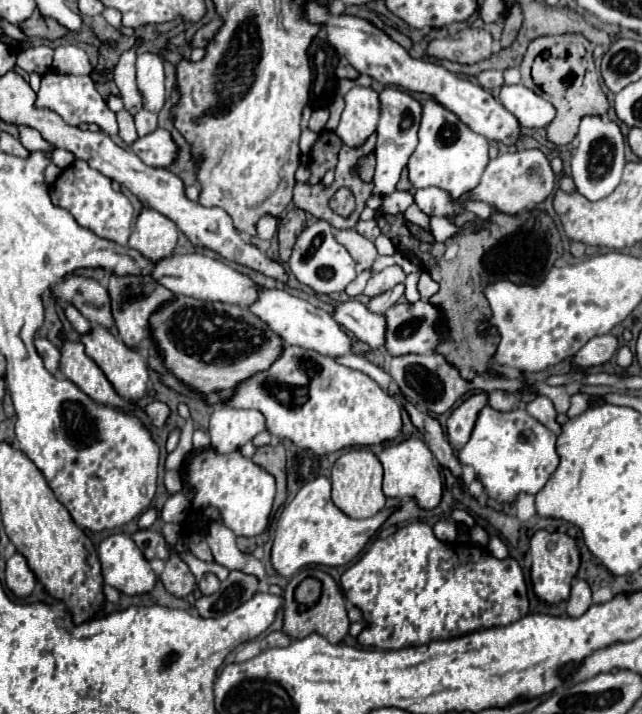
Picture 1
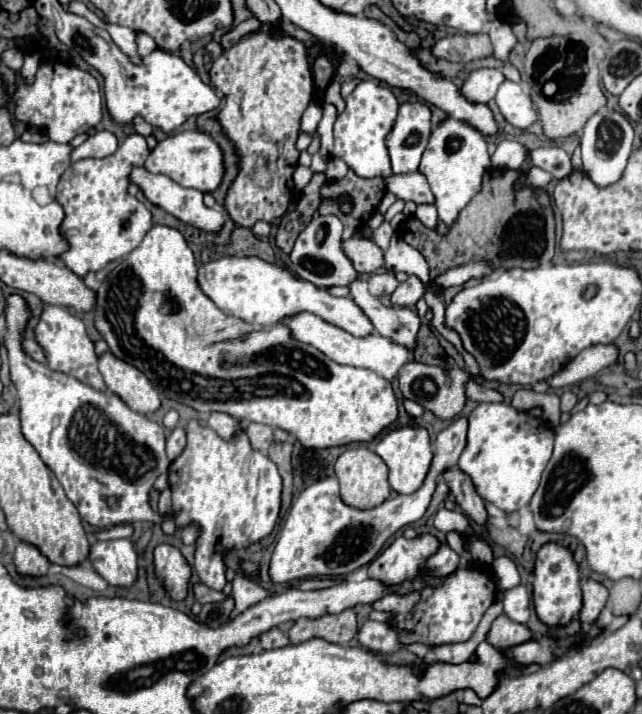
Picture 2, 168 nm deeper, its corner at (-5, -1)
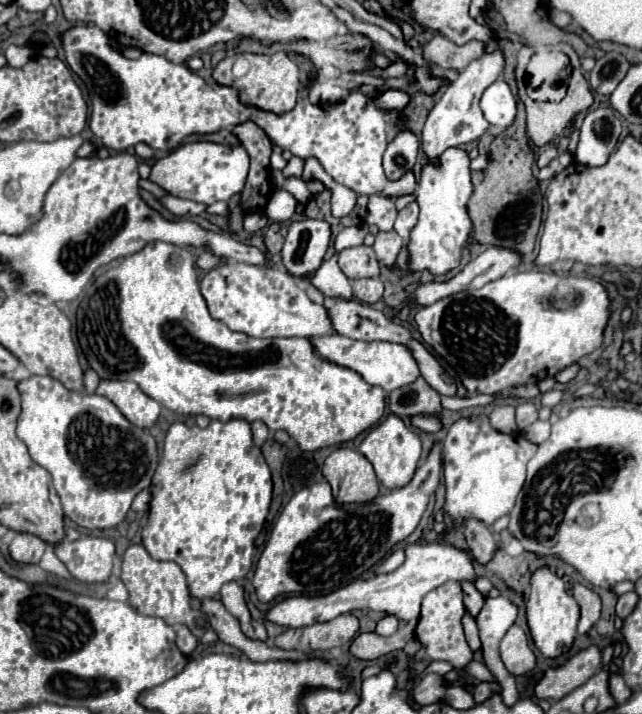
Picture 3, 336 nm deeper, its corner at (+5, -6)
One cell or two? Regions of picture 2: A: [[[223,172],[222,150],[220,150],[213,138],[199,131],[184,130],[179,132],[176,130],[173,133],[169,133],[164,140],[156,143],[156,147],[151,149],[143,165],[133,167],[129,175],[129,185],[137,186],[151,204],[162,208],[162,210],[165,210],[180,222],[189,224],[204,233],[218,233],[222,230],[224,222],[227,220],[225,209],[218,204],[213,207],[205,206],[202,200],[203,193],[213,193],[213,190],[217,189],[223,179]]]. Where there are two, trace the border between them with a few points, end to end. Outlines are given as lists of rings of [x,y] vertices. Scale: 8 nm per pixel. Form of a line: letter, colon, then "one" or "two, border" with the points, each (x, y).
A: two, border (143, 164), (152, 173), (164, 173), (180, 185), (193, 187), (203, 192)

